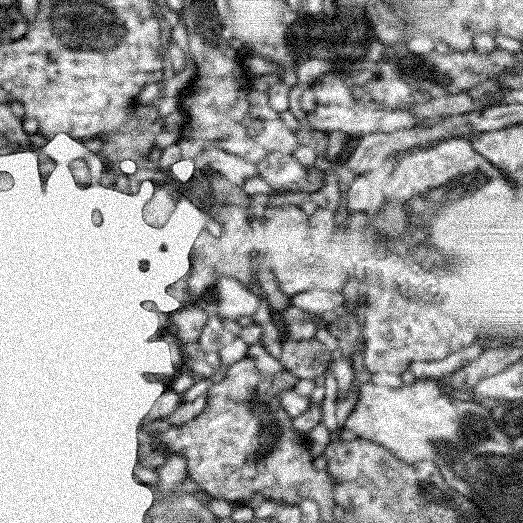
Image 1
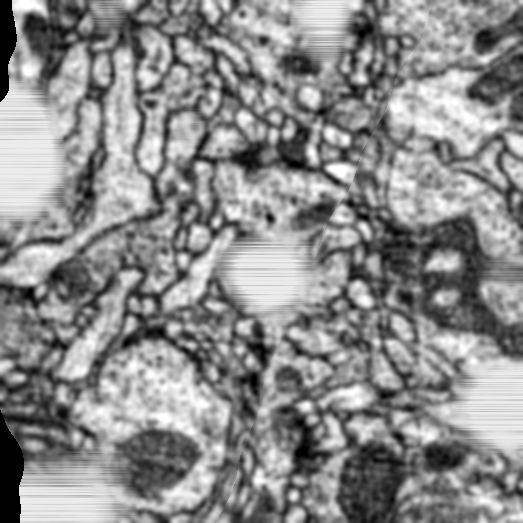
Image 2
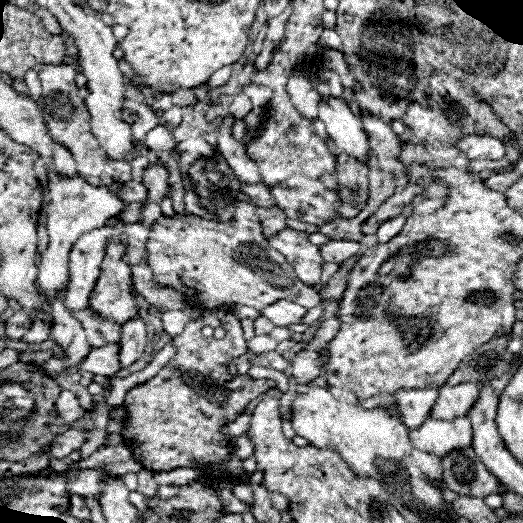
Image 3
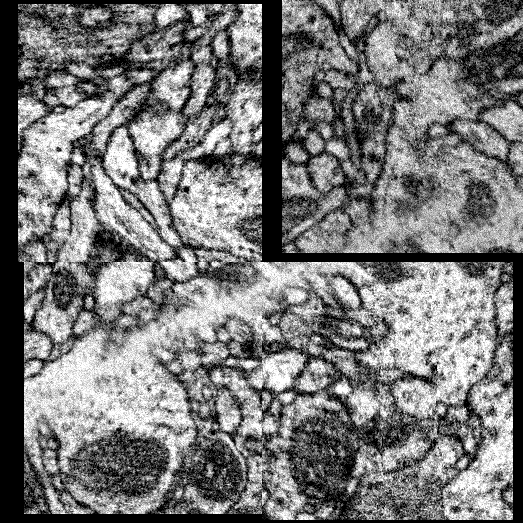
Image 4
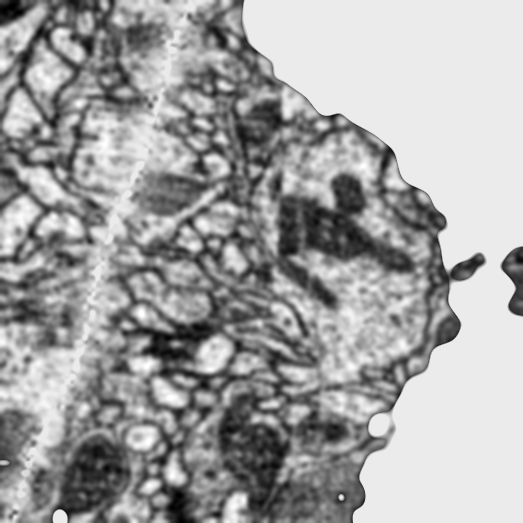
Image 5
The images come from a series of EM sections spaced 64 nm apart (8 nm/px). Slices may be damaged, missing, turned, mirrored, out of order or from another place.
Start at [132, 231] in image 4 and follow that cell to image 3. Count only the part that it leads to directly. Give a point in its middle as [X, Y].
[77, 204]

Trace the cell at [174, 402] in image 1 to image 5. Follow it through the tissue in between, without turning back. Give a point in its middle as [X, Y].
[62, 40]

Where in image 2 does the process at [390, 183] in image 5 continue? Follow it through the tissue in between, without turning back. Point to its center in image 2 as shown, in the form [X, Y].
[522, 178]

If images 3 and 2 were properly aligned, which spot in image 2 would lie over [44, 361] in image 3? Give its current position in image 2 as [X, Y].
[136, 39]

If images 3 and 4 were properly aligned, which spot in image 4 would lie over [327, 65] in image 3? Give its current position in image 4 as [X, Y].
[267, 408]

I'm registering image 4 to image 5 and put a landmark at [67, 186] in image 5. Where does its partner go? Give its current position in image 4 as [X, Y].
[169, 242]

